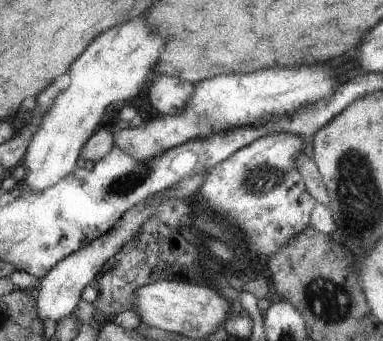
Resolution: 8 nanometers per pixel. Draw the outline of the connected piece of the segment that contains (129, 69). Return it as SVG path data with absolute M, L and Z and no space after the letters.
M143 18L141 22L135 22L135 26L121 24L103 32L103 36L99 36L99 40L95 40L95 44L91 44L91 48L87 48L87 52L71 66L67 72L68 87L57 94L31 137L21 162L27 169L27 176L21 183L43 191L73 172L80 150L107 120L105 108L109 104L123 104L137 96L139 90L145 88L145 82L151 82L149 74L163 46L165 40L159 34L153 34Z

